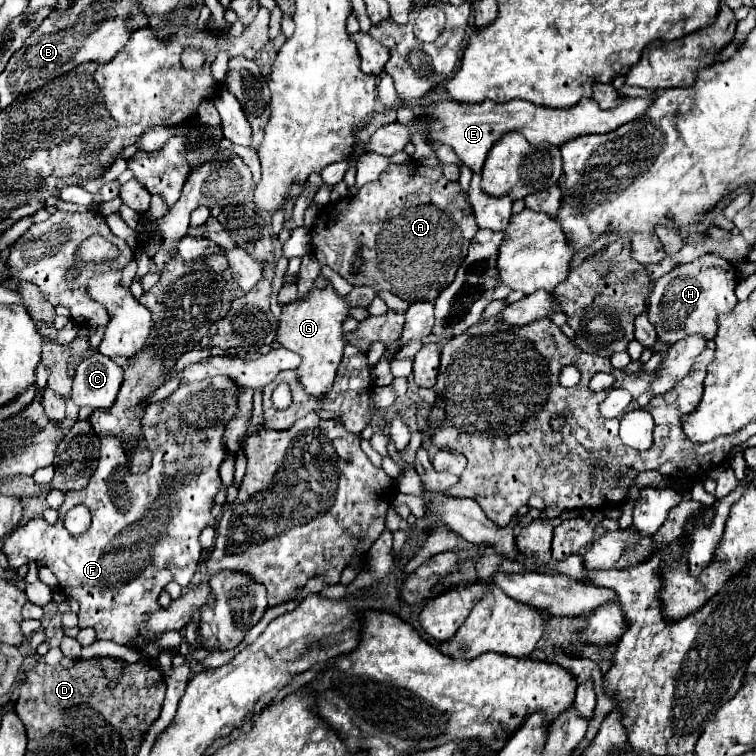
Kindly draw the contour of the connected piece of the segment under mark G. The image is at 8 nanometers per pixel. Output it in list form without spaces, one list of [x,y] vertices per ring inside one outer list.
[[[327,286],[323,290],[313,288],[307,300],[297,300],[295,304],[283,306],[277,340],[283,348],[301,356],[297,378],[309,396],[321,398],[333,386],[337,364],[341,362],[345,346],[345,332],[341,326],[347,318],[347,310],[349,306],[345,302],[345,296],[339,296],[333,286]]]

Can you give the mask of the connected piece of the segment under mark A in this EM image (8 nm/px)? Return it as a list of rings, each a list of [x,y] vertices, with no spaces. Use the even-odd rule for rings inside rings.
[[[409,162],[409,164],[389,164],[389,168],[387,168],[375,182],[369,182],[369,184],[365,184],[363,188],[359,188],[357,196],[353,196],[351,200],[349,200],[349,198],[343,198],[343,200],[337,200],[337,202],[327,204],[327,206],[321,210],[321,214],[319,214],[317,222],[315,222],[315,226],[311,228],[311,236],[313,236],[313,256],[317,258],[319,266],[329,266],[329,268],[333,268],[333,270],[339,272],[351,286],[373,286],[377,292],[379,292],[379,290],[389,290],[389,292],[393,292],[395,296],[399,296],[401,300],[413,304],[413,302],[423,302],[423,300],[435,300],[435,298],[453,282],[455,272],[457,272],[457,268],[461,266],[461,262],[465,260],[467,248],[469,248],[469,244],[471,244],[471,240],[473,240],[473,236],[475,236],[477,230],[479,230],[479,228],[477,228],[477,222],[473,220],[473,210],[471,210],[471,206],[469,206],[469,202],[467,202],[467,196],[461,192],[459,182],[447,182],[445,176],[443,176],[443,172],[441,172],[441,168],[429,168],[429,166],[423,166],[423,164],[417,164],[417,162]],[[359,242],[361,242],[361,246],[363,246],[365,250],[369,250],[369,252],[363,252],[363,254],[361,254],[361,256],[363,256],[363,268],[361,268],[359,274],[353,274],[353,272],[351,272],[351,264],[353,264],[353,258],[355,258],[355,254],[357,254],[357,250],[359,250]]]

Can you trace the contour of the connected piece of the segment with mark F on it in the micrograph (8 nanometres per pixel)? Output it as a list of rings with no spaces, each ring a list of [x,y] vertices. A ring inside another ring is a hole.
[[[217,376],[213,380],[181,384],[167,400],[147,406],[141,422],[153,462],[145,474],[133,476],[129,472],[127,454],[115,436],[101,438],[101,456],[89,486],[79,492],[65,494],[65,502],[59,508],[57,540],[55,526],[49,526],[43,518],[33,518],[25,526],[15,528],[11,536],[3,540],[3,552],[9,558],[9,570],[17,570],[29,560],[45,558],[45,566],[57,576],[65,596],[75,598],[81,606],[79,628],[93,628],[97,632],[97,640],[129,642],[141,624],[145,624],[147,616],[159,608],[157,598],[165,584],[177,580],[177,584],[187,586],[197,572],[197,564],[201,560],[199,534],[203,528],[217,524],[211,516],[211,508],[213,496],[221,488],[219,466],[225,460],[225,446],[221,438],[227,420],[237,410],[237,390],[239,388],[233,384],[233,380]],[[77,504],[89,508],[91,526],[83,534],[71,536],[61,520]]]

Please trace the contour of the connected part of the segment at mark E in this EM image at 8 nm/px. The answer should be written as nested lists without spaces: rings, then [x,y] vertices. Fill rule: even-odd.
[[[581,98],[581,102],[567,110],[553,110],[553,108],[541,108],[527,100],[511,100],[505,104],[499,102],[481,102],[481,104],[459,104],[451,100],[435,102],[427,108],[421,108],[419,118],[429,120],[423,128],[425,142],[431,142],[435,146],[445,144],[449,146],[459,160],[463,160],[471,172],[481,174],[481,168],[485,164],[485,158],[489,150],[497,144],[497,140],[507,132],[519,132],[527,138],[529,144],[549,142],[553,146],[561,146],[573,138],[585,136],[585,134],[607,134],[623,126],[625,122],[641,116],[645,108],[651,104],[653,98],[625,98],[623,104],[619,104],[613,110],[603,110],[597,106],[595,100]]]

